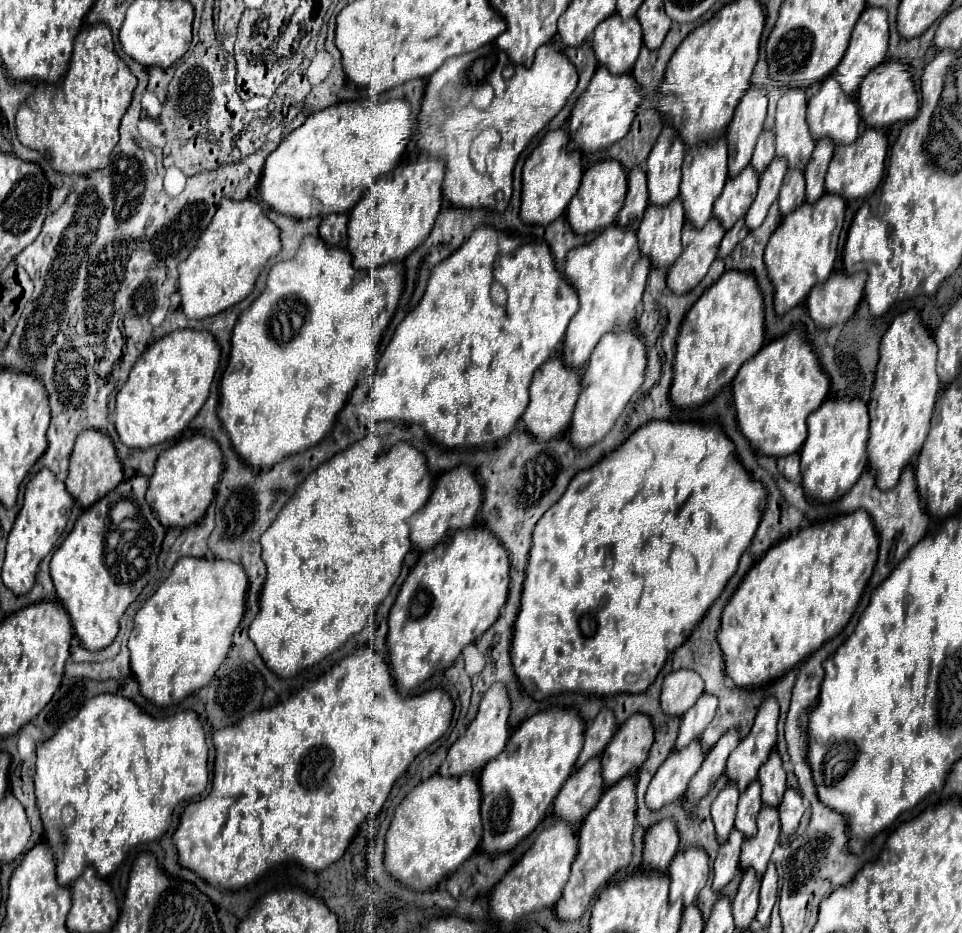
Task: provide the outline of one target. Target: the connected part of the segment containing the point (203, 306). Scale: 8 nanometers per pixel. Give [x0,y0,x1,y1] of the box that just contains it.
[178,198,280,318]

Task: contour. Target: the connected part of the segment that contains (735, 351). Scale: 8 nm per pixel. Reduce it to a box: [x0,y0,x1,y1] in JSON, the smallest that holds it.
[670,270,764,408]

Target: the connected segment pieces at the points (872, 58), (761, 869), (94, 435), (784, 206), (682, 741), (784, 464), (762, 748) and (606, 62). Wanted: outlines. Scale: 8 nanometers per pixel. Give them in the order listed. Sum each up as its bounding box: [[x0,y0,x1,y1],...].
[[835,8,888,96],[738,806,780,878],[66,430,124,508],[780,170,804,216],[674,694,718,750],[778,454,800,482],[726,698,778,792],[592,14,642,74]]

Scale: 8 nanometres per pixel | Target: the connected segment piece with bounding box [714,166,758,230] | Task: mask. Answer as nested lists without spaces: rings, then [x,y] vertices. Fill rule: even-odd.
[[[752,166],[744,168],[744,172],[740,172],[736,178],[728,178],[722,194],[714,202],[714,214],[726,230],[732,228],[732,224],[736,224],[736,220],[746,214],[756,198],[756,190],[758,176]]]

